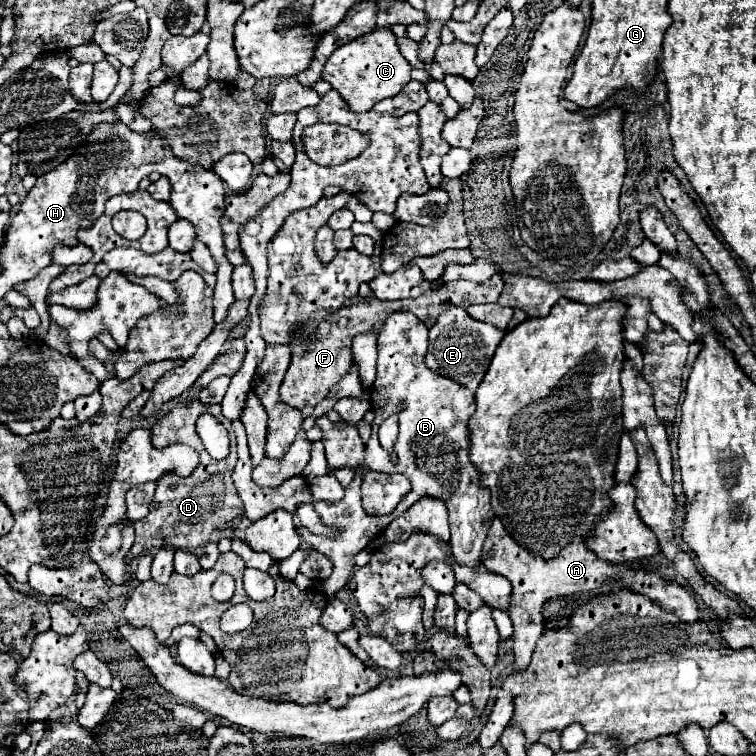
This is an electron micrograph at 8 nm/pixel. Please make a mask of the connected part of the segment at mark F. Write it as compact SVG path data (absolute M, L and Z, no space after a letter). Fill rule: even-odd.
M355 296L355 298L359 298L359 302L357 304L353 304L353 306L343 306L343 308L339 308L337 312L333 312L333 314L329 314L329 312L325 312L325 310L321 310L321 312L315 312L311 318L307 318L307 320L303 320L297 328L295 328L295 332L291 332L291 342L289 342L289 348L291 348L291 366L289 366L289 370L287 370L287 374L285 374L285 380L283 380L283 384L281 384L281 398L283 398L283 402L285 404L289 404L289 406L293 406L293 408L299 408L301 412L303 412L303 418L307 418L307 416L311 416L311 410L327 396L327 392L349 372L349 368L351 368L351 364L353 364L353 352L351 352L351 342L353 342L353 338L357 336L357 334L361 334L361 332L379 332L379 326L383 326L383 318L387 318L389 316L389 312L391 312L391 302L387 304L381 304L375 296L373 298L361 298L361 296Z

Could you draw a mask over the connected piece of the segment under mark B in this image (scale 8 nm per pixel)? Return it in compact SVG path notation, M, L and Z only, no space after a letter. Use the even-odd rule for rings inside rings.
M395 312L387 318L377 336L377 378L371 386L375 412L373 434L365 450L365 466L375 472L403 474L411 480L411 504L421 496L443 498L451 514L451 546L459 564L477 566L487 530L495 518L489 490L481 486L481 472L469 460L469 420L475 412L475 396L455 380L439 376L425 366L427 326L409 312ZM389 416L399 418L399 438L395 442L397 464L377 440L377 430Z

